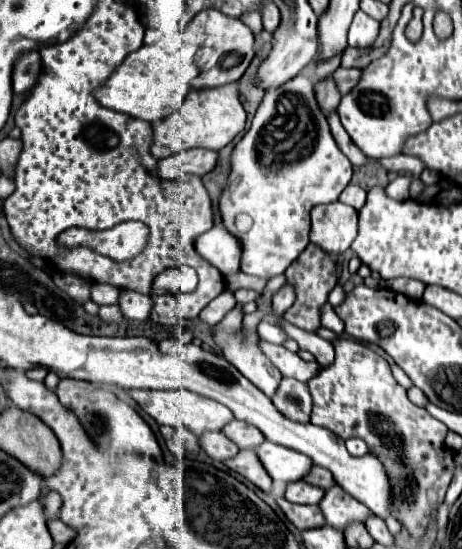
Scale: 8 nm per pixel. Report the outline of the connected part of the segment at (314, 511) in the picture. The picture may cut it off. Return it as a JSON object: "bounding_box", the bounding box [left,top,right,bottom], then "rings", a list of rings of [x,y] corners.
{"bounding_box":[275,497,325,531],"rings":[[[279,497],[275,499],[277,505],[281,507],[281,511],[285,513],[285,517],[299,529],[299,531],[305,531],[305,529],[315,529],[315,527],[321,527],[325,525],[325,517],[321,515],[321,509],[317,505],[295,505],[295,503],[289,503],[287,499]]]}

